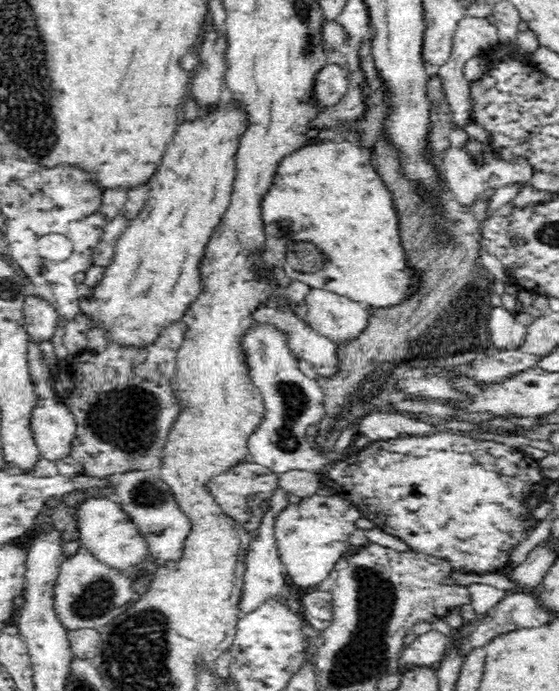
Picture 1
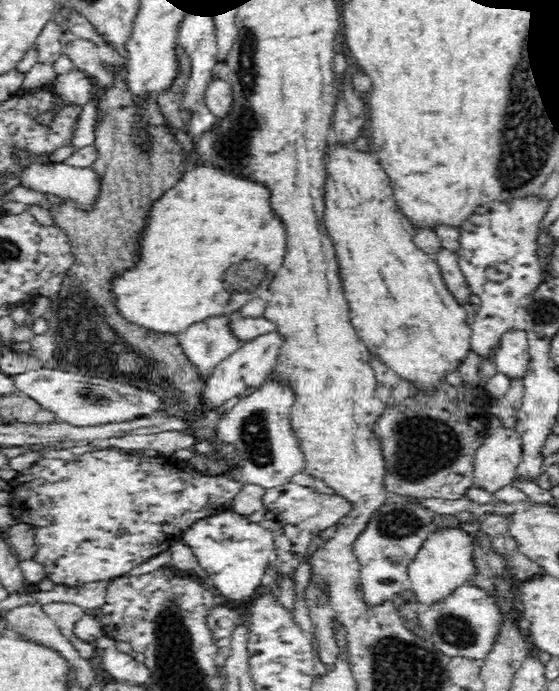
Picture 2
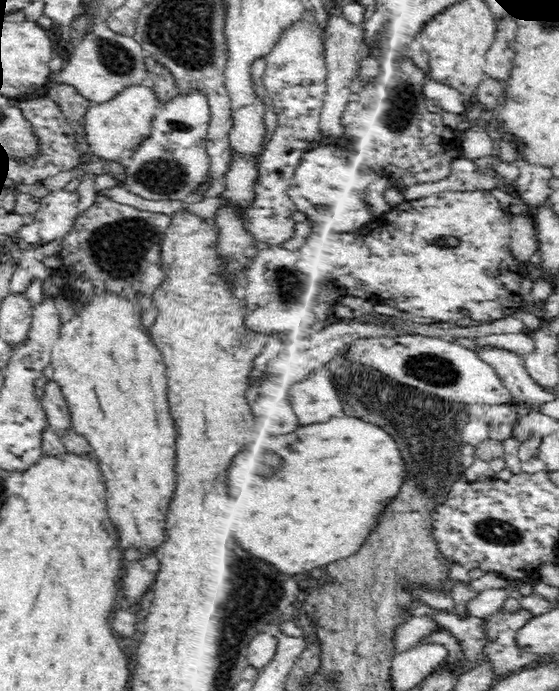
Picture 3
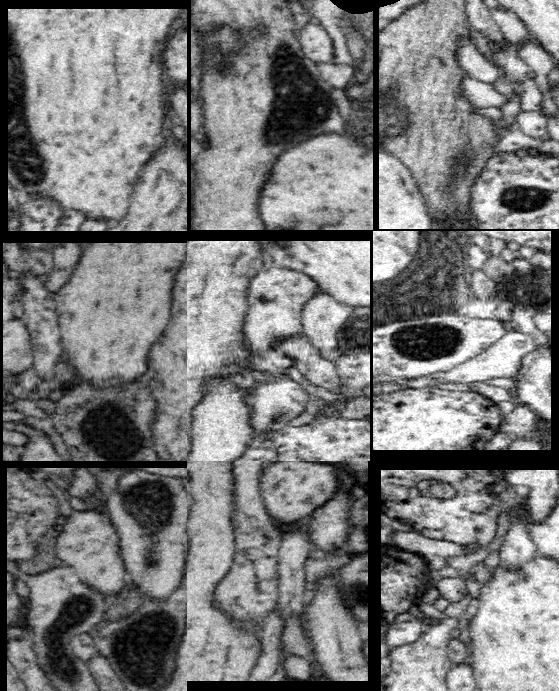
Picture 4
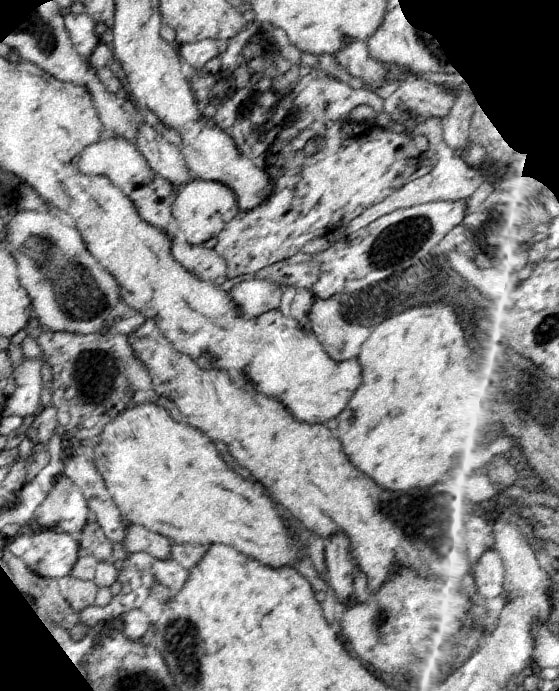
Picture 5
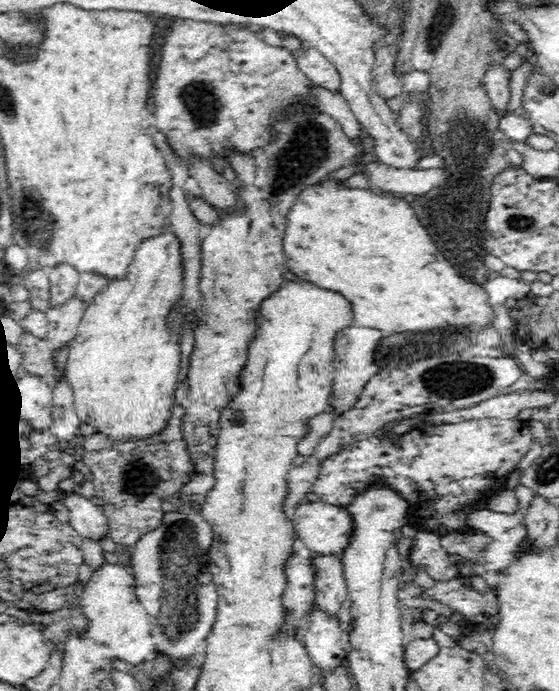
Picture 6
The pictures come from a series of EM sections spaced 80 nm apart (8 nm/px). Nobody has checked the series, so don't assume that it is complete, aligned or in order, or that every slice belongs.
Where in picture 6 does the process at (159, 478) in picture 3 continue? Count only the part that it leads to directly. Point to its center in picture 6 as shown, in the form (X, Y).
(122, 367)

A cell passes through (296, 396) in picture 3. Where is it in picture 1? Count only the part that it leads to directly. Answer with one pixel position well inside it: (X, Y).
(340, 320)

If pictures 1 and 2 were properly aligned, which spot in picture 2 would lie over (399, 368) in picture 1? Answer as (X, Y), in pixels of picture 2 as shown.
(149, 386)

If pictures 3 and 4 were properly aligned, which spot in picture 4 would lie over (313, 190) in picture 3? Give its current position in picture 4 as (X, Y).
(284, 489)

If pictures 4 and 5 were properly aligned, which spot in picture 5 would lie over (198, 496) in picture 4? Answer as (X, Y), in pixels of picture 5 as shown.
(122, 258)

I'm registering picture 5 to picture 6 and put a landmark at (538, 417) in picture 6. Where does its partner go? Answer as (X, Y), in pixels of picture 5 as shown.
(437, 160)

